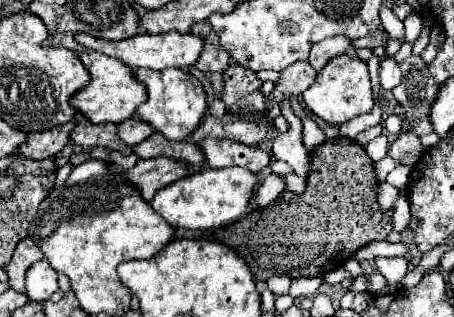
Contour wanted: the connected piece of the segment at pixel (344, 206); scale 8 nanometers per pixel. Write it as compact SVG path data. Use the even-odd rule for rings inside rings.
M335 137L317 145L311 151L311 171L307 177L305 193L297 195L297 193L285 191L271 205L263 209L255 209L243 215L239 221L223 227L223 235L209 233L209 237L217 239L219 243L239 253L257 281L267 281L273 275L287 275L291 279L319 277L331 269L341 267L363 245L385 239L385 235L391 233L393 229L391 215L393 215L393 209L383 211L381 205L377 203L377 177L375 177L371 157L355 141L347 137Z

